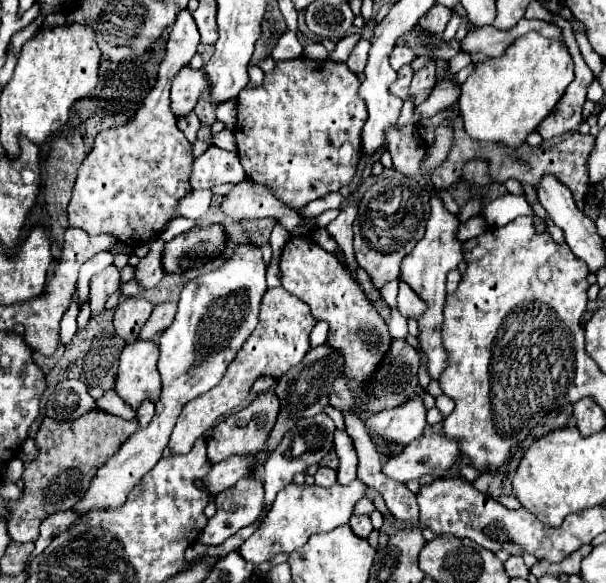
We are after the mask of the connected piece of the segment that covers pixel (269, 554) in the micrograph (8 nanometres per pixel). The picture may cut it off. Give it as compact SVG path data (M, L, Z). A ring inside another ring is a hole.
M355 478L349 486L341 486L341 484L335 482L329 488L323 488L323 486L317 486L317 484L309 486L309 484L291 482L289 486L285 486L277 494L277 498L275 498L269 514L265 516L263 524L257 528L257 532L253 536L249 536L241 544L239 554L255 566L273 560L277 554L291 554L297 548L301 548L311 534L329 532L337 526L347 524L349 518L353 516L355 504L361 498L365 498L365 494L367 494L367 484L361 478Z

